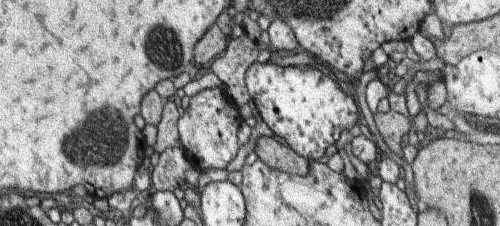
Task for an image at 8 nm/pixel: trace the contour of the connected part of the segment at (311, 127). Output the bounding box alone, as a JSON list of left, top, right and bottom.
[245,62,360,161]

